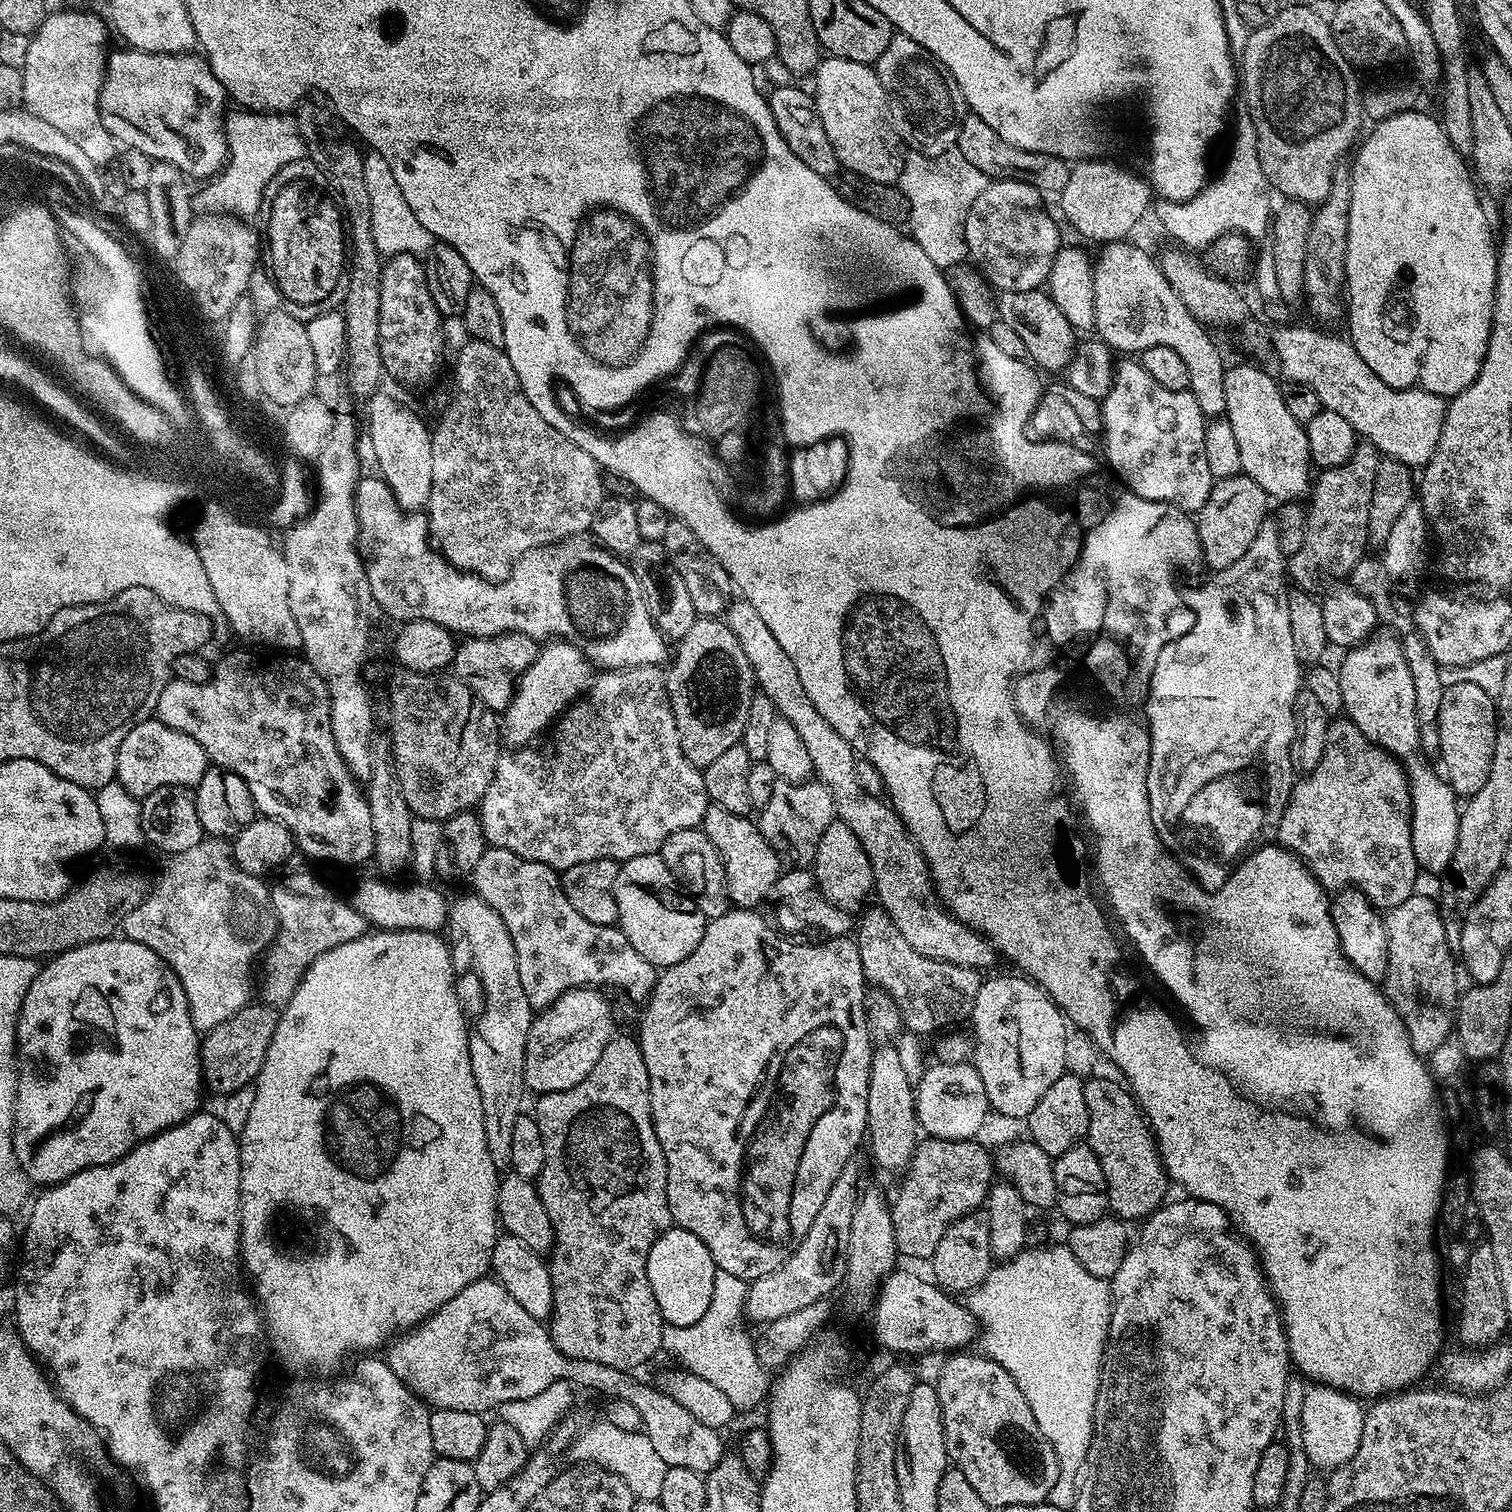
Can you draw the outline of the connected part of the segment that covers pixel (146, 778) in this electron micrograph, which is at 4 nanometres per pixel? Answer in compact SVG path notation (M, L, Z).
M149 718L136 724L134 730L122 738L116 759L115 783L121 784L131 796L143 798L162 786L192 788L199 784L208 767L210 761L206 750L202 750L190 734L182 734L158 719Z

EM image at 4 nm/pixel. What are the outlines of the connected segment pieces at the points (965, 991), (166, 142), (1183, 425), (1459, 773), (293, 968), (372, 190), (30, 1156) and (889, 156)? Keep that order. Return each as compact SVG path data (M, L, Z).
M867 908L863 909L864 917L861 920L859 917L854 932L858 954L862 954L864 978L873 989L885 992L894 1006L898 1006L903 1027L909 1033L926 1038L931 1032L940 1034L962 1025L963 1020L965 1023L974 1010L974 998L978 998L981 973L975 968L938 962L938 958L918 954L918 950L902 938L898 926L894 926L894 918L890 918L884 908Z
M125 47L123 51L116 53L113 51L109 55L108 66L104 73L104 85L100 91L100 114L102 122L105 124L106 130L109 131L112 138L123 145L124 148L142 150L142 154L149 156L152 161L161 160L162 162L170 162L170 166L178 166L178 170L182 170L184 175L193 181L200 180L199 182L204 182L217 175L223 169L228 159L228 139L224 133L224 121L226 119L224 100L226 101L226 93L222 82L214 74L214 70L208 64L207 59L203 55L186 52L179 52L178 54L154 54L153 52L138 52L136 49L130 47Z
M1124 358L1117 363L1116 380L1113 382L1111 390L1106 394L1106 398L1101 403L1100 412L1101 422L1103 424L1102 439L1104 438L1102 452L1104 448L1104 456L1108 459L1109 466L1120 475L1119 483L1123 487L1130 489L1134 494L1138 494L1147 500L1166 502L1167 504L1178 506L1182 511L1189 514L1195 514L1200 511L1202 506L1206 506L1206 498L1210 498L1214 475L1212 476L1212 464L1208 461L1208 444L1204 441L1206 417L1202 414L1202 406L1198 406L1198 398L1194 398L1194 394L1190 390L1187 392L1183 392L1182 390L1166 390L1166 386L1154 382L1154 378L1150 378L1150 374L1146 374L1146 370L1141 366L1139 359Z
M1472 680L1449 683L1442 694L1442 706L1438 710L1438 771L1457 797L1467 798L1478 794L1490 774L1490 762L1494 758L1494 742L1498 727L1498 708L1488 697L1488 692Z
M285 886L273 887L270 892L272 912L276 915L276 937L268 946L268 951L262 957L264 973L258 976L258 996L263 1003L273 1006L283 1006L294 994L294 990L300 985L300 979L304 977L304 971L308 965L313 964L326 950L334 946L342 946L342 942L352 942L354 938L364 935L369 931L370 925L367 920L358 914L358 910L347 899L335 900L329 894L298 894Z
M369 151L364 158L364 177L366 190L370 194L370 230L374 230L374 246L380 251L381 257L410 254L421 258L427 257L432 249L434 237L418 218L414 218L414 210L402 198L402 189L394 182L394 174L390 174L390 165L382 154Z
M127 938L116 939L95 940L51 957L41 967L30 990L26 990L26 998L16 1017L16 1113L12 1116L12 1141L14 1154L25 1177L33 1185L61 1184L83 1168L113 1164L143 1140L149 1140L151 1136L181 1124L201 1107L200 1091L204 1092L206 1088L200 1067L202 1036L190 1018L190 1006L186 1002L186 990L182 990L182 982L178 982L172 967L165 964L157 952L150 950L150 946Z
M829 55L821 59L814 79L815 111L840 157L841 169L857 172L874 182L896 184L904 168L906 144L892 119L888 95L875 67Z

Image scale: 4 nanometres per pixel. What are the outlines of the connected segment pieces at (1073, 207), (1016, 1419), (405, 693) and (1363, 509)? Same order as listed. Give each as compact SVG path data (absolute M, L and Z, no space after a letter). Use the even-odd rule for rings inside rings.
M1105 158L1103 160L1082 160L1072 164L1070 178L1066 182L1066 190L1062 190L1058 197L1060 212L1064 215L1063 223L1073 228L1084 240L1093 240L1096 246L1119 243L1127 236L1141 220L1148 206L1151 207L1154 193L1151 184L1141 174L1120 166L1117 161Z
M960 1350L949 1355L949 1360L941 1366L940 1373L934 1379L949 1461L955 1468L962 1470L962 1474L966 1474L970 1486L978 1490L982 1502L986 1502L993 1510L1045 1503L1050 1490L1054 1490L1054 1482L1058 1482L1060 1477L1060 1463L1054 1454L1054 1446L1050 1446L1042 1430L1038 1430L1038 1422L1034 1422L1034 1414L1026 1398L1022 1398L1022 1390L1014 1386L1014 1378L1010 1378L1010 1374L1006 1374L998 1362L983 1354L971 1356L966 1351Z
M408 668L396 670L396 673L388 680L388 733L386 733L386 736L390 741L392 767L395 768L396 777L402 786L402 794L406 798L406 806L410 806L413 817L437 820L439 822L448 820L459 812L475 809L479 805L480 800L490 786L490 782L494 778L496 764L502 755L502 732L498 727L497 713L493 709L486 707L480 700L477 700L473 696L472 691L452 674L425 674L412 672Z
M1360 442L1342 466L1325 468L1317 480L1315 477L1306 504L1306 538L1302 538L1302 550L1286 564L1293 585L1316 590L1319 584L1332 586L1351 577L1356 563L1366 555L1364 543L1370 540L1370 498L1374 494L1374 474L1378 474L1381 459L1373 444Z

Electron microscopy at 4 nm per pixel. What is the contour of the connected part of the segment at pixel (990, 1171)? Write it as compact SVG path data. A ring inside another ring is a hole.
M924 1138L917 1143L916 1152L903 1173L904 1181L900 1184L900 1193L896 1201L891 1201L892 1221L894 1222L894 1242L896 1251L901 1257L909 1256L912 1260L931 1261L942 1234L952 1221L965 1212L975 1212L988 1199L988 1190L994 1183L994 1160L982 1145L970 1140L933 1140Z

